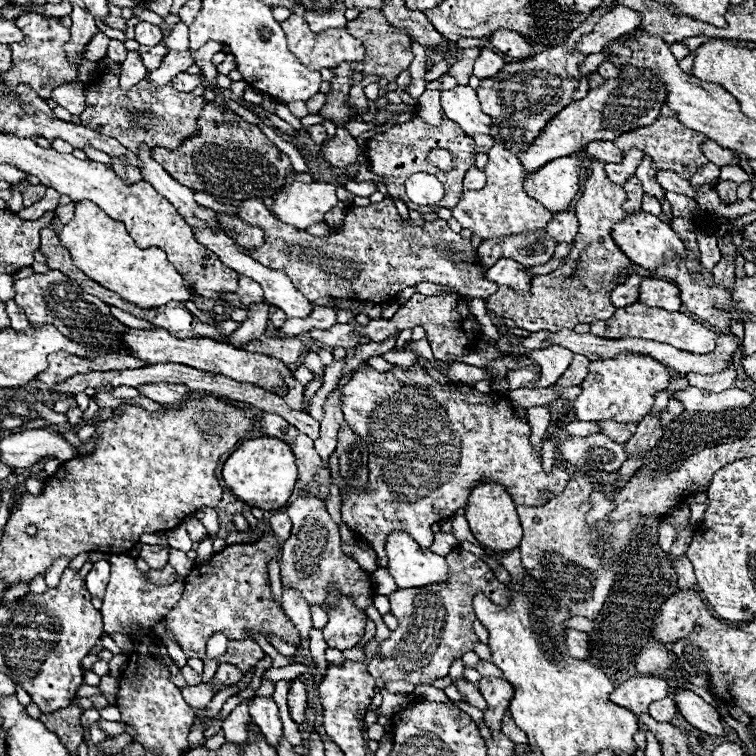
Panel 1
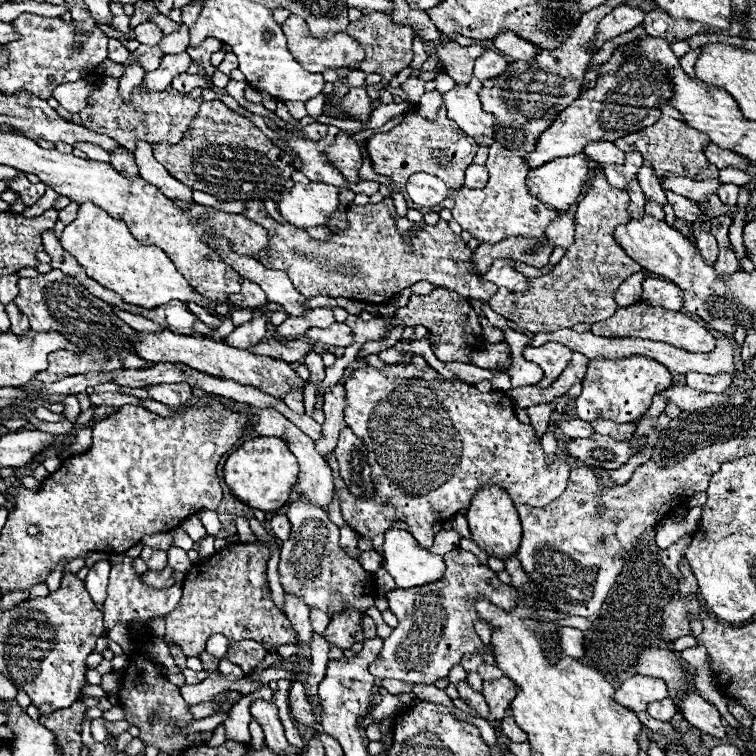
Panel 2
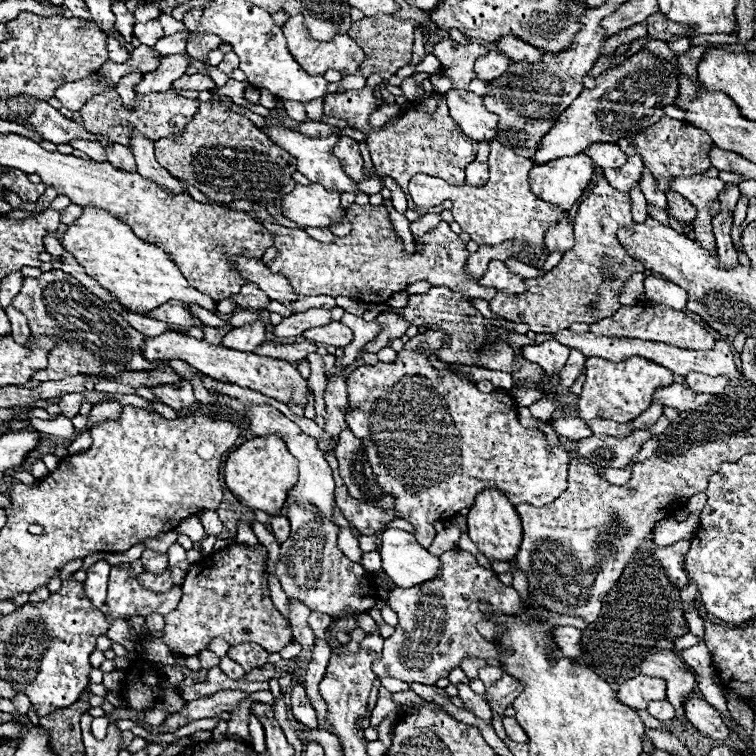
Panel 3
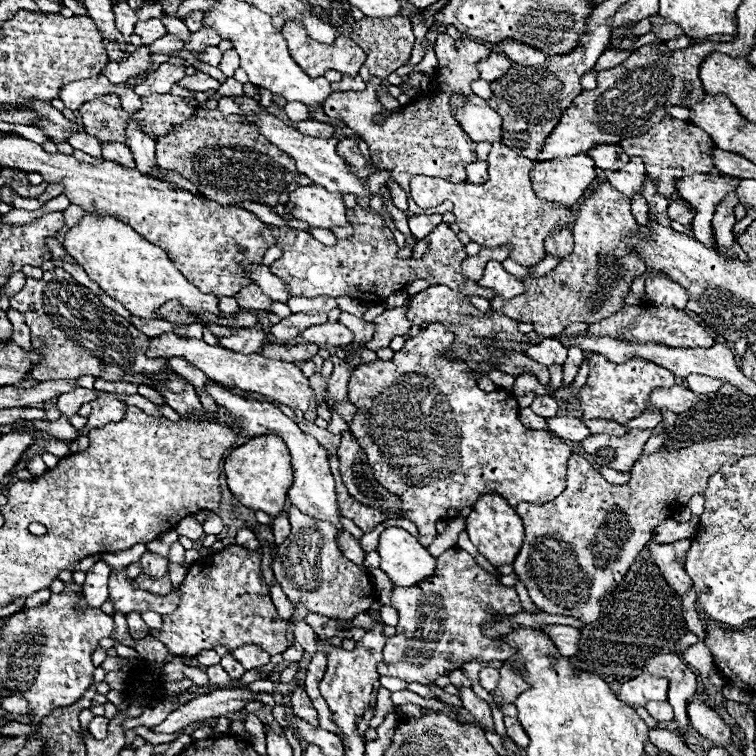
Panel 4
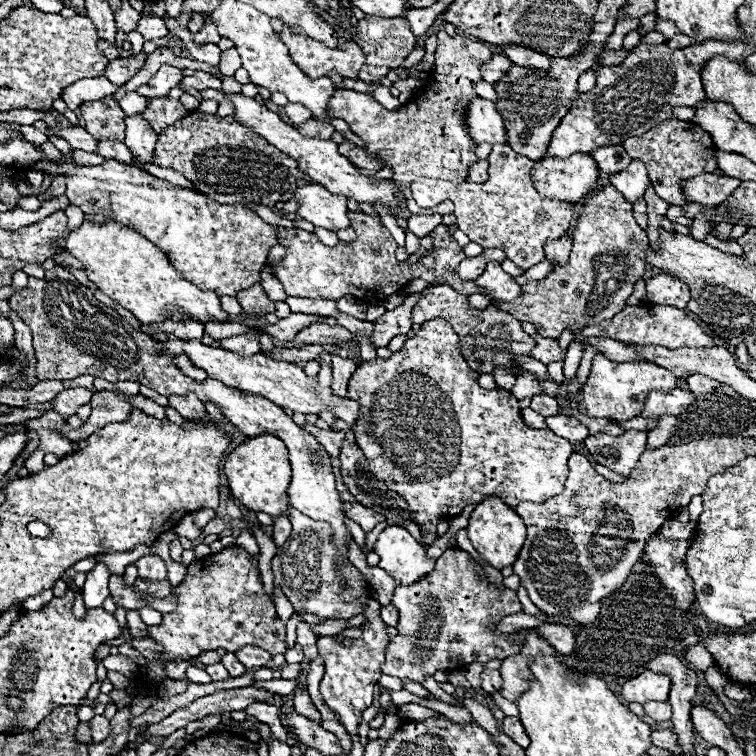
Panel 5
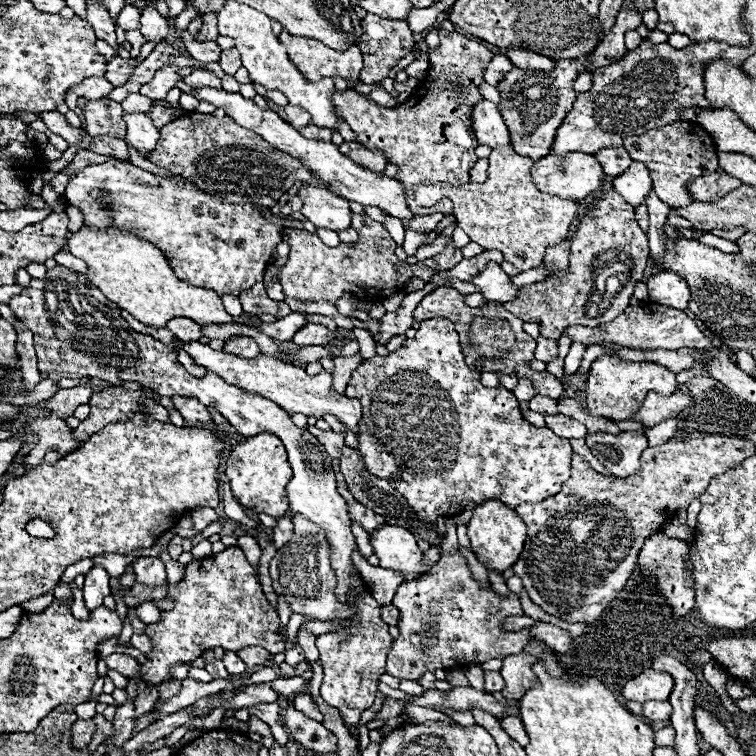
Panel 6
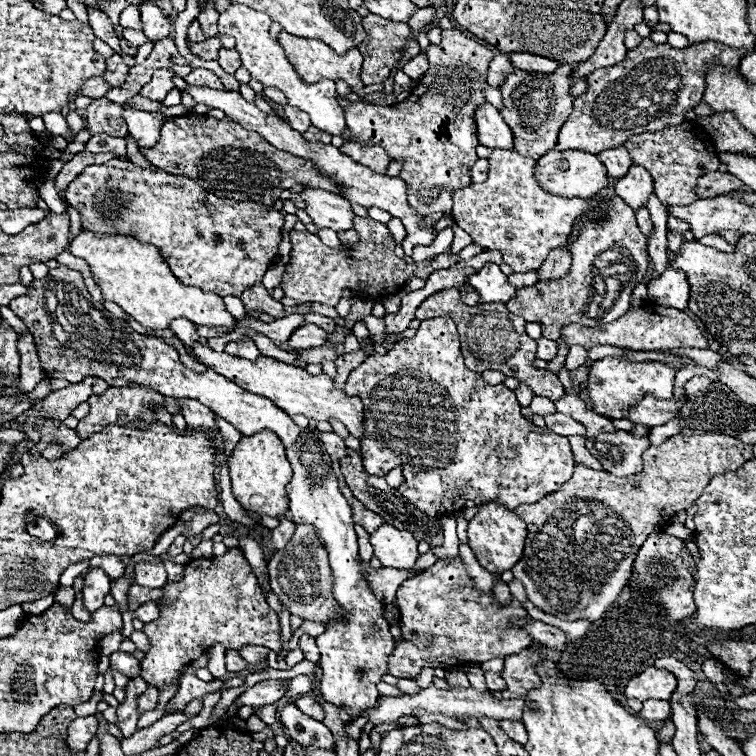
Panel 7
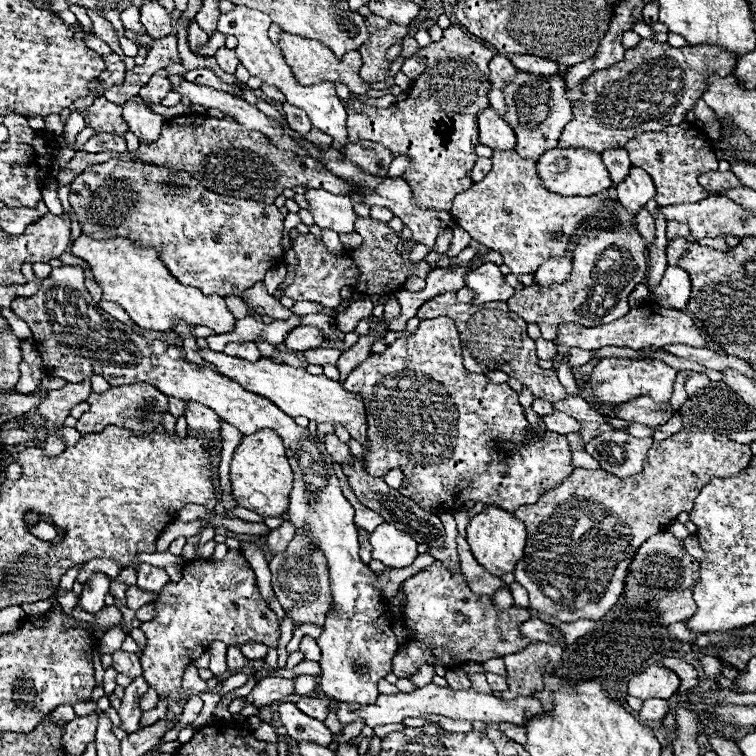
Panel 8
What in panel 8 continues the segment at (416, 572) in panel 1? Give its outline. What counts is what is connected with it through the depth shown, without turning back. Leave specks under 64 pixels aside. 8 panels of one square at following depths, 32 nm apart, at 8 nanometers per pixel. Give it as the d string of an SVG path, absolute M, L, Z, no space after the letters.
M386 522L370 534L370 544L374 548L372 556L388 568L406 568L418 556L416 540Z

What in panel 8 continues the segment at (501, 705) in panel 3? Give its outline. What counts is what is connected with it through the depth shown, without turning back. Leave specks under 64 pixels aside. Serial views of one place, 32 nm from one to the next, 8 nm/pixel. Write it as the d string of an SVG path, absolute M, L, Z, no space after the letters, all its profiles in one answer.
M532 642L524 650L504 656L508 690L502 694L502 698L510 700L518 696L532 696L532 692L542 690L544 682L542 682L540 670L546 664L552 664L552 668L556 668L562 652L564 652L564 646Z

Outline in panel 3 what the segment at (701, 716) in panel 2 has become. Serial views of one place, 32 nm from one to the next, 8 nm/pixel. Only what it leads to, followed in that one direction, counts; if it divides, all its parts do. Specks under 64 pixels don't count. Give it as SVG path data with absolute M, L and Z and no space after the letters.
M694 694L688 696L688 700L684 702L684 714L688 722L702 734L714 740L728 738L728 728L724 726L720 712L714 706L710 706L704 698L694 696Z

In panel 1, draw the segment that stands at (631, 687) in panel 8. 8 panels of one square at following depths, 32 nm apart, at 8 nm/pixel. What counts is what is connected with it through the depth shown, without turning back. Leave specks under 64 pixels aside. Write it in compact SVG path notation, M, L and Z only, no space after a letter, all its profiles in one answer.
M634 676L622 682L618 688L614 688L614 692L610 692L610 700L640 716L640 714L648 714L648 706L652 702L666 698L668 688L670 688L668 682L662 678Z

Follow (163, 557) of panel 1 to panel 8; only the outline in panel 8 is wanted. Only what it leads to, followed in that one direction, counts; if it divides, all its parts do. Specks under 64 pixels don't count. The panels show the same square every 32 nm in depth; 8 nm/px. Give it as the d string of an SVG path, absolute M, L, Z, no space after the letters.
M144 562L138 564L136 576L138 576L138 586L142 590L150 590L150 592L158 592L170 582L170 578L168 578L164 568L150 566L150 564L144 564Z

